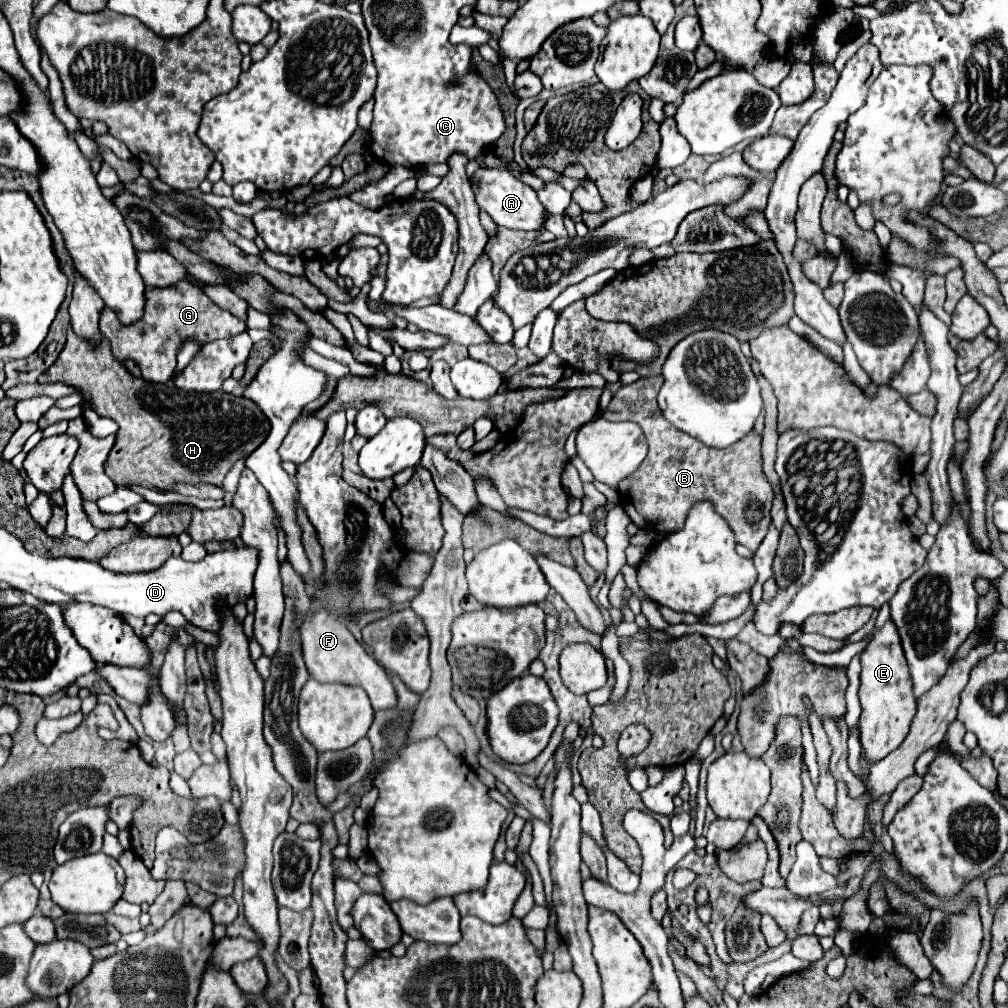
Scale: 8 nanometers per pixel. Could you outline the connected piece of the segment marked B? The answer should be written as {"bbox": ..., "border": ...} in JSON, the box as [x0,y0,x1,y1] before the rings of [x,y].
{"bbox":[603,376,773,552],"border":[[[649,376],[623,386],[603,414],[607,420],[623,418],[639,424],[649,444],[649,452],[641,466],[619,484],[623,510],[641,530],[673,534],[683,528],[693,504],[709,500],[715,512],[727,520],[737,544],[743,544],[755,552],[767,534],[773,502],[773,488],[761,466],[761,438],[755,432],[749,432],[745,438],[725,450],[709,448],[699,440],[693,440],[689,434],[673,428],[661,416],[661,410],[657,408],[661,384],[663,376]]]}

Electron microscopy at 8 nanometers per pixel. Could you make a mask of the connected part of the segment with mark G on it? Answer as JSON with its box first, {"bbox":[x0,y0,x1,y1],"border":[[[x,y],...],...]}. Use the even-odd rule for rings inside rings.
{"bbox":[99,280,247,382],"border":[[[181,280],[179,284],[173,284],[173,288],[147,288],[145,316],[141,316],[137,324],[121,324],[115,312],[103,308],[99,330],[103,336],[111,338],[111,350],[119,362],[131,358],[139,364],[145,380],[167,382],[173,376],[175,356],[185,338],[197,338],[201,344],[207,344],[219,338],[241,334],[247,330],[247,326],[243,320],[211,302],[199,286],[191,284],[189,280]]]}

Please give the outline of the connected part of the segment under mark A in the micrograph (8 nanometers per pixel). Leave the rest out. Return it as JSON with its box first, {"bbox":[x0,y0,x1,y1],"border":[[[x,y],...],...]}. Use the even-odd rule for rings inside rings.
{"bbox":[473,168,545,230],"border":[[[479,168],[473,176],[473,192],[479,208],[485,210],[499,226],[513,230],[541,230],[545,226],[545,206],[539,204],[537,192],[507,170]]]}

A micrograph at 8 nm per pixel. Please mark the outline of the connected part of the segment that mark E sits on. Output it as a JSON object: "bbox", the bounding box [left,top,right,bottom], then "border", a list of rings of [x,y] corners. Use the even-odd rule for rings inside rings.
{"bbox":[859,620,917,764],"border":[[[891,620],[879,632],[873,634],[871,642],[867,644],[861,656],[861,666],[863,670],[859,686],[859,742],[863,748],[863,758],[873,764],[891,754],[905,740],[917,706],[901,640]]]}

